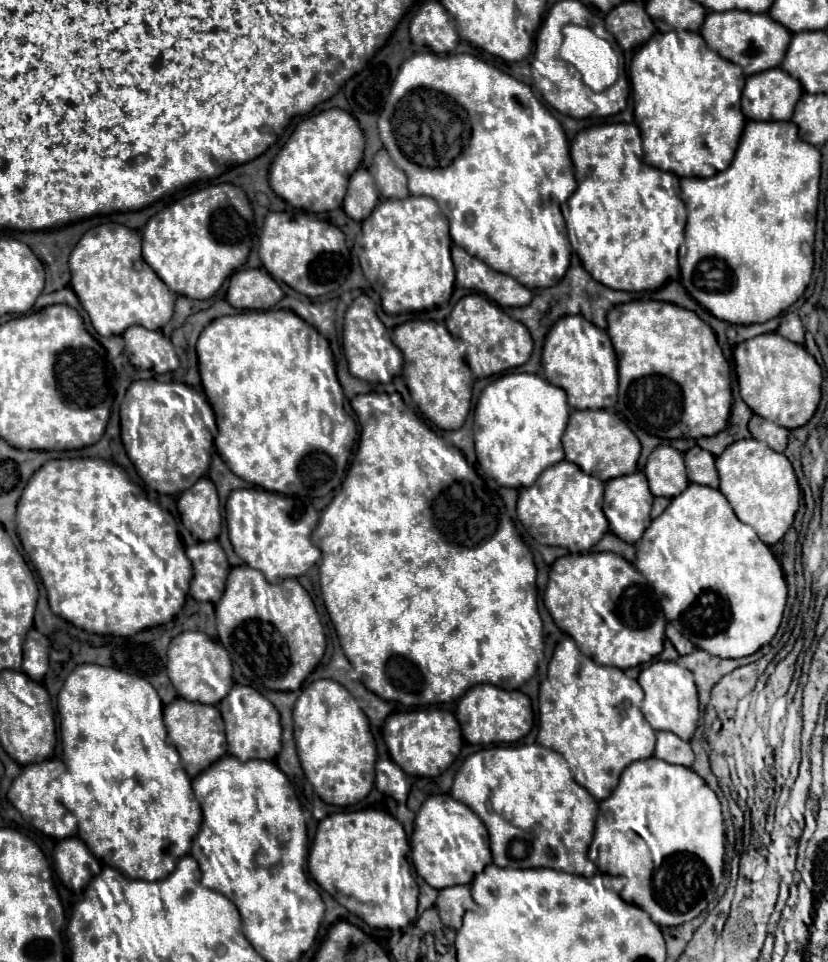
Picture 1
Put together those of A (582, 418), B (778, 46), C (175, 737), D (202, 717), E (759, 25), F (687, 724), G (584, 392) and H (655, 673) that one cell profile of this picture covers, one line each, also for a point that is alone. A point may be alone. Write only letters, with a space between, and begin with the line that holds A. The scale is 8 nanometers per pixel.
A
B E
C D
F H
G

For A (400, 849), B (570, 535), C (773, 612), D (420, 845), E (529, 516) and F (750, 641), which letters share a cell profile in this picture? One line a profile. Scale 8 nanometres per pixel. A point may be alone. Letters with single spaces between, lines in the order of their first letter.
A
B E
C F
D

